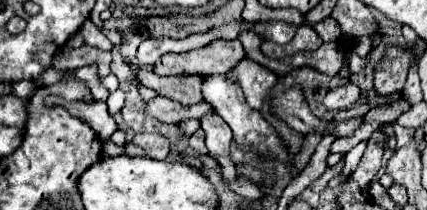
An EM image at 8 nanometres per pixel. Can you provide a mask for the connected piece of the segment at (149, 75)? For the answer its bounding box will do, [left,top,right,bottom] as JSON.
[140,68,204,106]

